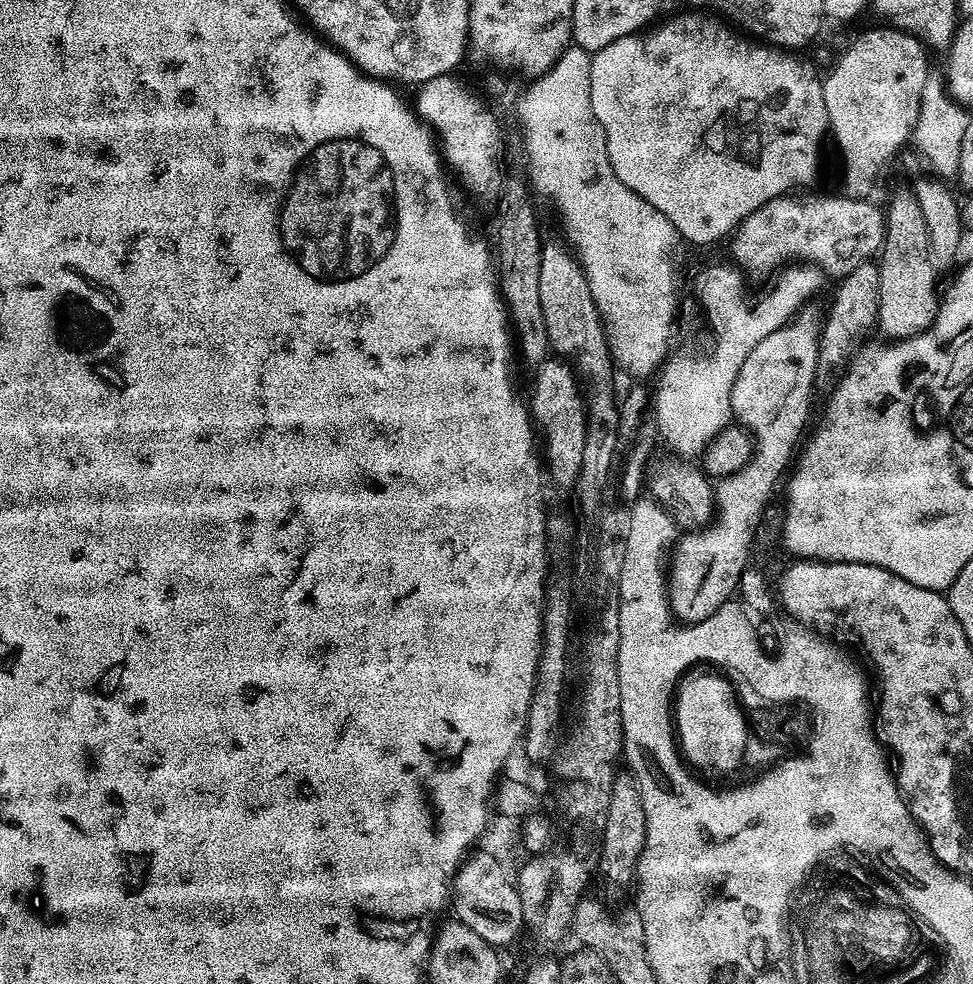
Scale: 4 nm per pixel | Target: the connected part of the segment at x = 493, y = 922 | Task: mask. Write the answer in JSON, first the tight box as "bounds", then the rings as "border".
{"bounds":[452,852,524,948],"border":[[[488,852],[469,855],[457,869],[456,875],[453,876],[452,904],[455,904],[455,917],[470,926],[479,937],[486,938],[495,948],[503,948],[502,946],[514,941],[524,926],[522,902],[517,885],[511,875],[509,878],[503,866]]]}

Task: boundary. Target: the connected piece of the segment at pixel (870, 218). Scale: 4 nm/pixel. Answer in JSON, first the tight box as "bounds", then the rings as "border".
{"bounds":[730,194,886,278],"border":[[[785,194],[766,202],[766,206],[754,210],[754,214],[750,214],[736,227],[730,243],[732,243],[732,256],[736,259],[735,267],[741,273],[747,274],[749,277],[751,277],[750,275],[768,276],[772,271],[775,273],[792,261],[803,262],[813,268],[819,268],[825,277],[843,278],[850,274],[855,267],[869,261],[883,248],[886,216],[881,209],[879,212],[871,204],[873,202],[871,199],[853,198],[847,194],[841,194],[841,196],[796,196],[800,195]]]}

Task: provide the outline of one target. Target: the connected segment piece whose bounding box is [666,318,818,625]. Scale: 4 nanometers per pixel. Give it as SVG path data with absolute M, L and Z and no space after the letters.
M793 319L783 328L766 334L766 338L762 338L762 342L758 342L758 346L750 350L746 362L742 362L738 370L738 378L734 378L732 414L735 423L752 437L754 451L752 459L746 466L715 481L716 510L711 523L702 528L685 531L671 549L672 568L670 564L666 572L668 606L671 615L675 619L677 616L680 619L677 621L685 625L701 624L706 618L713 616L723 604L733 599L736 589L741 586L741 581L746 576L748 553L754 548L752 539L755 538L756 527L759 526L760 519L768 508L768 499L776 488L776 479L789 471L797 455L798 445L809 427L808 411L812 408L812 387L816 388L818 384L816 380L818 324L812 320L800 319Z

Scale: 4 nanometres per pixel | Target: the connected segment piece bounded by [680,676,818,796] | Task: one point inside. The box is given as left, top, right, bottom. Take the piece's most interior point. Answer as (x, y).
(772, 727)

